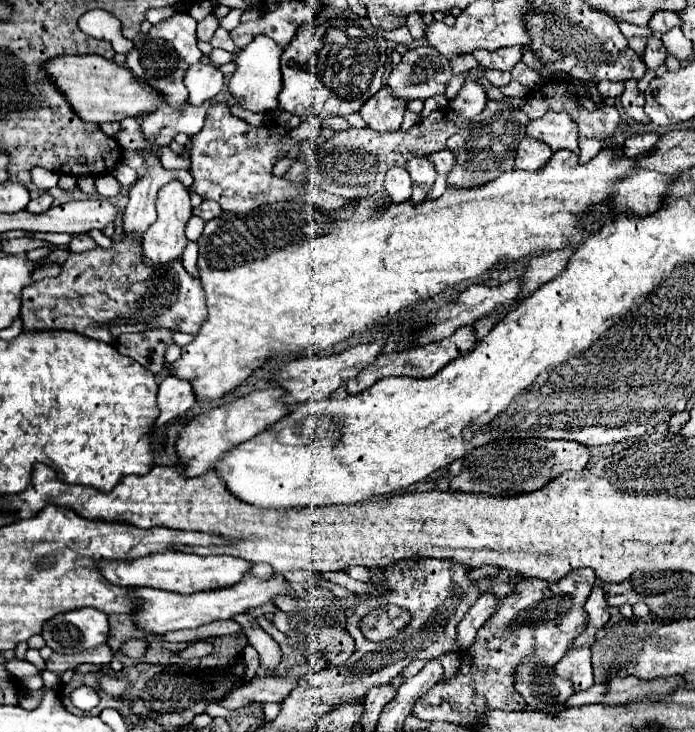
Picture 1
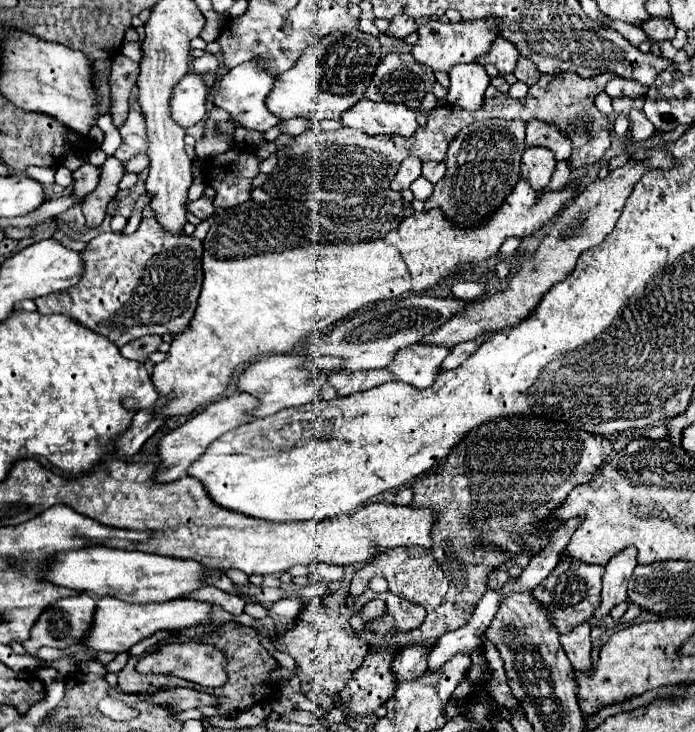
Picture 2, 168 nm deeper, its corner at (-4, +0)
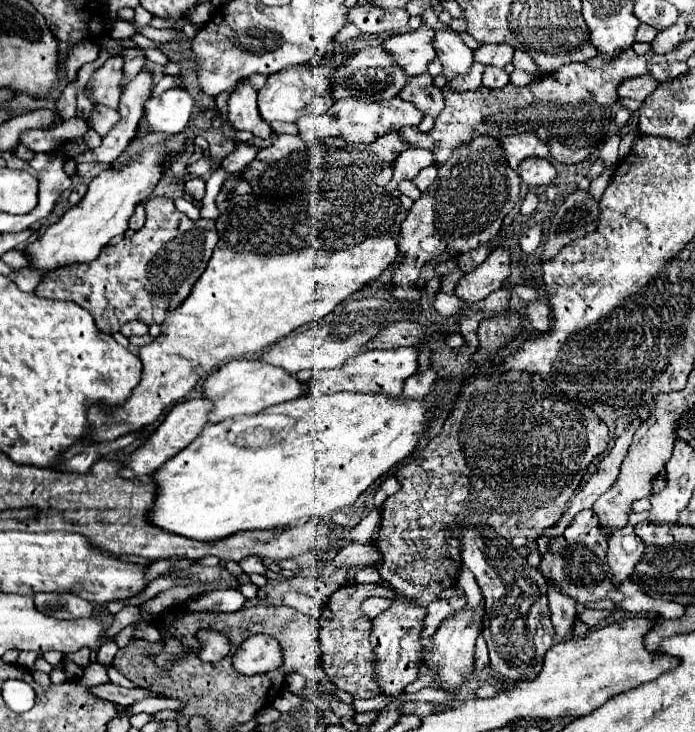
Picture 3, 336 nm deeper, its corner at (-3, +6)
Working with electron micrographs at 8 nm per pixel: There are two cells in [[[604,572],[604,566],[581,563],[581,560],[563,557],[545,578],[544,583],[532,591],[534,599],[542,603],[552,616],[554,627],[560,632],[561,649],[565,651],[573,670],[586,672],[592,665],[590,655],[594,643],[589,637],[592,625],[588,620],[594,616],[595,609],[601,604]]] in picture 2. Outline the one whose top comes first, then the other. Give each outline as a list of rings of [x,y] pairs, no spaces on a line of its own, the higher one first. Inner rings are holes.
[[[563,557],[545,578],[544,583],[533,589],[534,599],[549,611],[554,627],[560,635],[572,632],[573,628],[588,622],[594,616],[595,609],[601,604],[604,572],[604,566],[581,563],[581,560]]]
[[[588,622],[581,623],[572,632],[559,636],[561,649],[565,651],[573,670],[586,672],[592,665],[590,655],[594,643],[589,637],[591,627]]]

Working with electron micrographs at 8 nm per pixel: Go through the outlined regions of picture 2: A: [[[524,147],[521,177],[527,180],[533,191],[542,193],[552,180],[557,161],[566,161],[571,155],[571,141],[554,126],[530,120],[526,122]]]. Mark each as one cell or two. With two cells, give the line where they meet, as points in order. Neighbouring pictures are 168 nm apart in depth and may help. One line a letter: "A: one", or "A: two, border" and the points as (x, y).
A: two, border (525, 148), (531, 146), (546, 147), (554, 155), (553, 157), (556, 161)

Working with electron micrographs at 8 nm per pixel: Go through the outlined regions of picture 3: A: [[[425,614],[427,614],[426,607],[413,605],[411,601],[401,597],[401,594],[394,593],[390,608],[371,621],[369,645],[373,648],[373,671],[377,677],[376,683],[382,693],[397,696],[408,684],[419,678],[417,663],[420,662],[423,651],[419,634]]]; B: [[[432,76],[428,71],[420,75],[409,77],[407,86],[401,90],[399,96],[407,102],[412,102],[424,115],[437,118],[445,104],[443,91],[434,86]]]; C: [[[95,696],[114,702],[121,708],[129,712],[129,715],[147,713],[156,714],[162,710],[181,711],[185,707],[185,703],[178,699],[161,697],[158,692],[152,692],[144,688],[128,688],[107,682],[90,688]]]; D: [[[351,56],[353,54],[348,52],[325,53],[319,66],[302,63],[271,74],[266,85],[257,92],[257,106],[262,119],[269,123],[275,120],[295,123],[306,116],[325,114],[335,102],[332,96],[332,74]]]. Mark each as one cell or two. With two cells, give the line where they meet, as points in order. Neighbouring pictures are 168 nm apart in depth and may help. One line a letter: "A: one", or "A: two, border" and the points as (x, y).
A: one
B: one
C: two, border (161, 697), (146, 697), (124, 708)
D: one

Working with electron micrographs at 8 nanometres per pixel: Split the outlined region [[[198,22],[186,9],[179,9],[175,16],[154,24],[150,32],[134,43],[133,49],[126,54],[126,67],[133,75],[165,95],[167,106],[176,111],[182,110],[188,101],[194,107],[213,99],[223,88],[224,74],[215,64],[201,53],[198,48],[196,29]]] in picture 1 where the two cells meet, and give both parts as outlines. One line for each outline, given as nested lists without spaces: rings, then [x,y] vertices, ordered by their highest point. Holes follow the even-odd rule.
[[[179,9],[175,16],[154,24],[150,32],[134,43],[133,49],[126,54],[126,67],[133,75],[154,88],[159,94],[165,95],[167,106],[176,111],[182,110],[188,101],[188,90],[184,84],[186,68],[205,58],[198,48],[196,29],[198,22],[188,14],[186,9]]]
[[[208,58],[186,68],[184,84],[188,90],[188,102],[194,107],[213,99],[223,88],[224,74]]]

